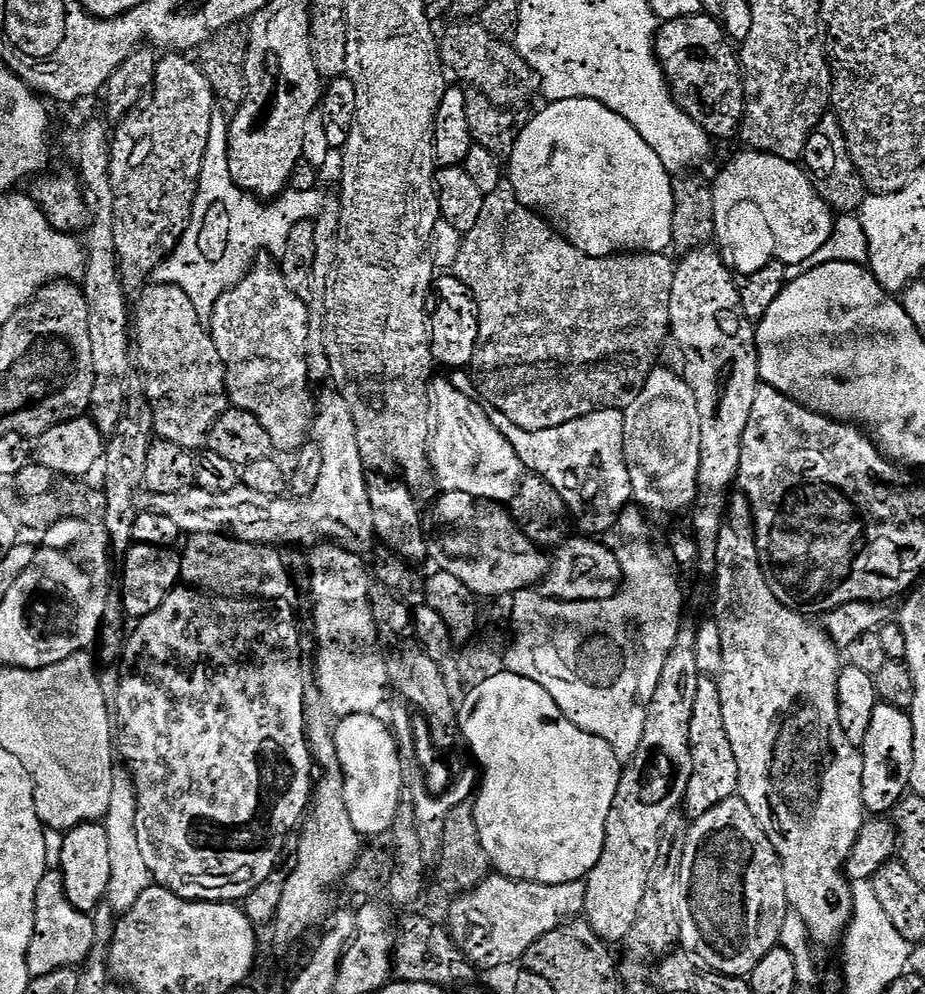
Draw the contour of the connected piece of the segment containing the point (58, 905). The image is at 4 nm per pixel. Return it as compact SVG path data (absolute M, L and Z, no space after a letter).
M59 871L45 872L38 882L36 905L34 906L34 934L30 938L28 951L29 977L45 976L54 970L76 968L82 965L91 950L93 941L92 919L79 912L66 898Z

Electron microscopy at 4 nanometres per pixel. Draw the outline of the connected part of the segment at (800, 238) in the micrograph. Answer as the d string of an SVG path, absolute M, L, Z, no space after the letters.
M747 150L740 152L710 184L714 202L714 244L733 273L752 276L764 268L764 252L781 260L784 264L795 266L826 243L832 235L834 212L826 201L816 193L811 180L799 163L771 156L769 152Z

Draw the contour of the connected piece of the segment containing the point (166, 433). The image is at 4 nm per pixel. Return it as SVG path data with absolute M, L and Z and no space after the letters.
M175 284L153 285L135 297L136 308L134 304L130 312L134 364L143 377L155 435L186 449L200 450L207 445L208 431L230 404L224 386L224 363L194 302Z

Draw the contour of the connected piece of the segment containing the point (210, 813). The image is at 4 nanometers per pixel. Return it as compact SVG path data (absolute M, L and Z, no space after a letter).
M177 586L172 589L172 593L158 606L158 610L151 612L149 616L139 617L136 629L132 632L132 637L126 640L122 648L122 655L119 657L120 681L116 684L116 700L114 696L114 744L118 749L118 756L124 759L127 775L132 781L132 786L136 790L136 802L138 804L138 818L136 819L136 829L138 830L138 850L142 850L142 858L148 867L148 875L157 885L168 888L181 898L192 901L231 901L240 902L258 882L266 882L270 874L281 863L280 855L284 852L284 843L288 840L288 835L301 823L306 809L310 804L310 795L314 787L314 761L312 754L308 750L308 738L304 726L304 668L300 665L300 628L296 625L296 616L292 613L292 608L288 605L287 599L282 600L261 600L259 598L233 598L230 596L217 596L209 594L203 590L197 590L192 586Z

